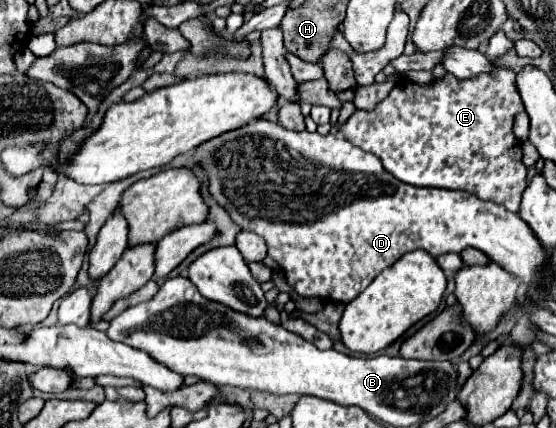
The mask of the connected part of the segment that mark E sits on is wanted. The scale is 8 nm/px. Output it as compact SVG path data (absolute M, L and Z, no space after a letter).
M492 65L492 71L490 73L480 73L472 79L458 79L454 77L452 73L446 73L442 79L434 79L426 85L420 85L420 83L414 83L414 81L408 81L408 79L402 79L396 83L396 87L390 91L390 95L380 101L372 111L364 111L364 109L356 109L350 119L346 123L342 123L338 127L338 133L348 139L352 145L368 151L368 153L374 153L376 157L380 157L384 169L388 173L392 173L396 179L408 183L408 185L416 185L416 187L440 187L440 189L460 189L460 191L468 191L468 193L474 193L476 197L480 199L486 199L486 201L492 201L492 203L498 203L498 205L504 205L508 211L514 211L518 213L520 211L520 203L522 203L522 191L526 187L526 181L528 181L528 173L526 173L526 167L522 163L522 143L516 139L512 127L514 127L514 119L518 113L524 111L524 103L520 99L520 93L516 89L516 73L510 69L510 67L502 67L502 65Z

